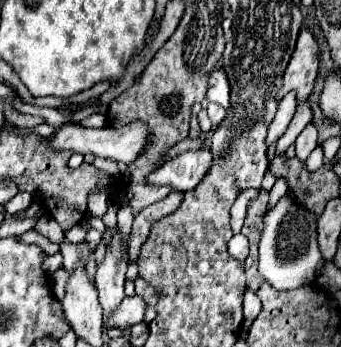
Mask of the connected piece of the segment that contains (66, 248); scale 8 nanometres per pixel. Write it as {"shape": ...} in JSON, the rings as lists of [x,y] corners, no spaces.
{"shape":[[[69,241],[61,243],[61,255],[63,255],[63,263],[65,263],[65,269],[69,273],[75,271],[75,265],[79,261],[89,261],[90,248],[87,243],[83,242],[81,245],[73,245]]]}

